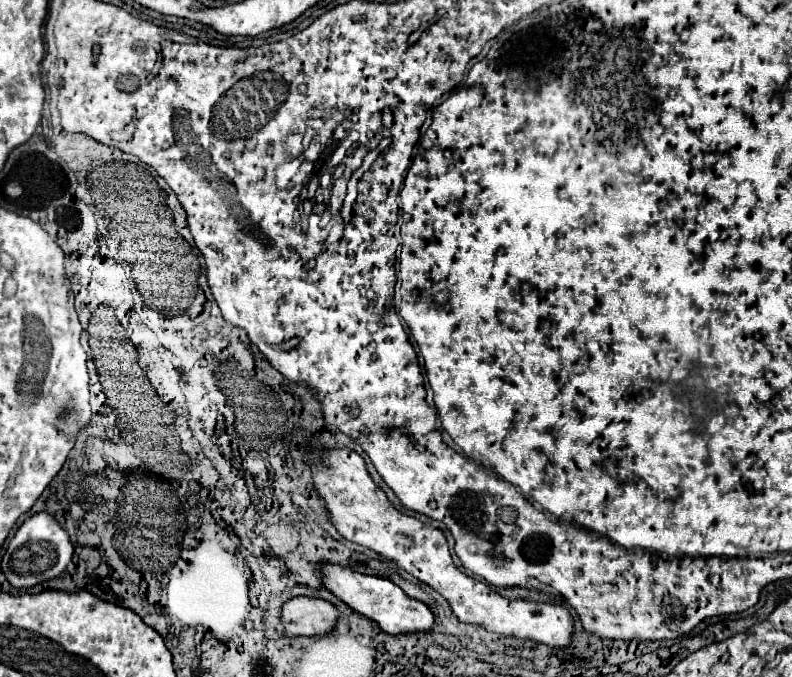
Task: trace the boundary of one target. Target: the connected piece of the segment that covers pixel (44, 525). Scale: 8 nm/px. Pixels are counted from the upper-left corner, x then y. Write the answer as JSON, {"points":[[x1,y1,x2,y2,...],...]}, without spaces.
{"points":[[36,512,24,520,24,524,16,530,14,538,10,540,6,554,2,558,2,572,6,574,8,582,14,588,32,588,46,580,60,576,68,562,72,560,72,542,68,532,58,524,58,520,48,512]]}

